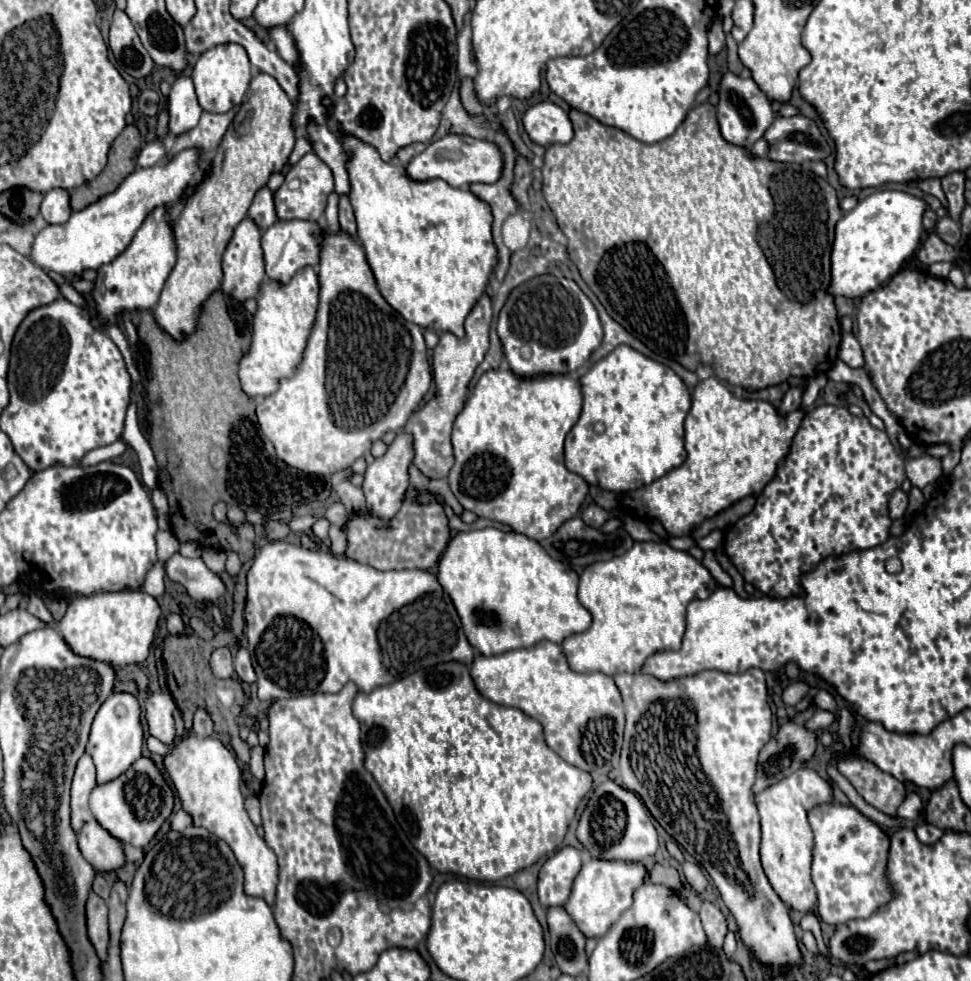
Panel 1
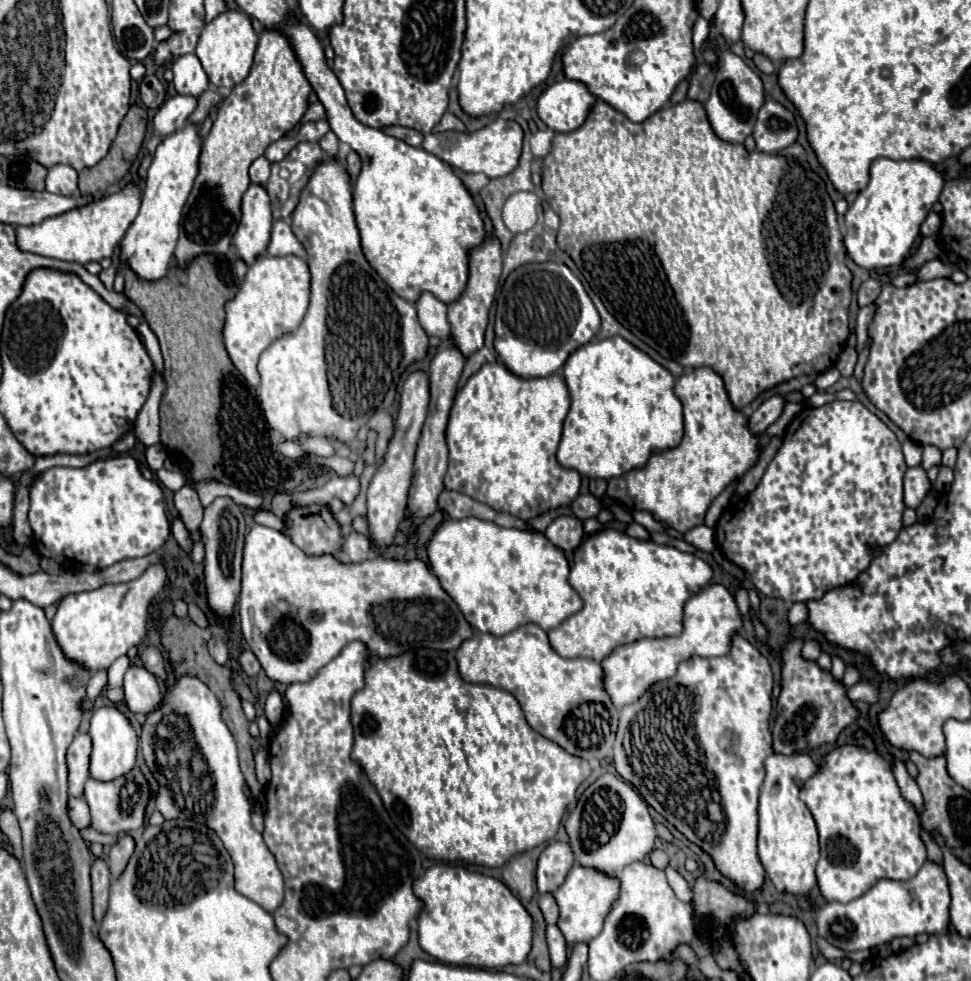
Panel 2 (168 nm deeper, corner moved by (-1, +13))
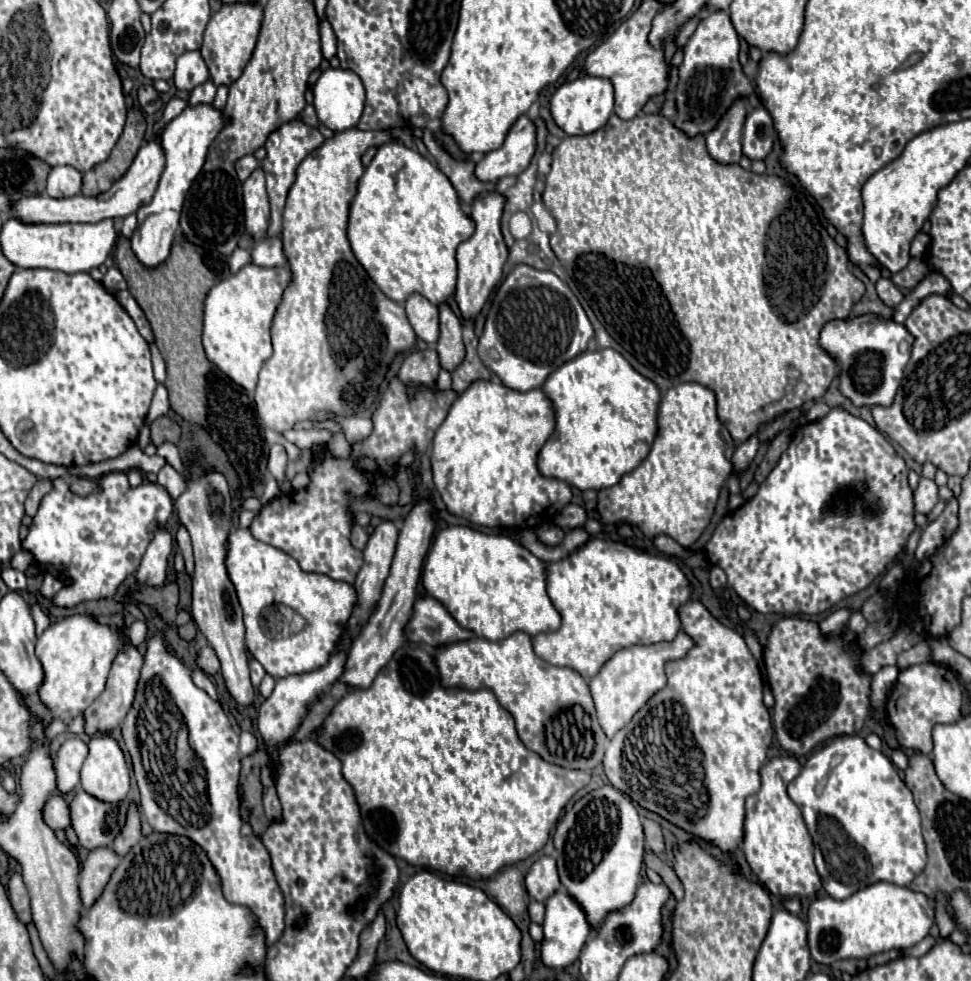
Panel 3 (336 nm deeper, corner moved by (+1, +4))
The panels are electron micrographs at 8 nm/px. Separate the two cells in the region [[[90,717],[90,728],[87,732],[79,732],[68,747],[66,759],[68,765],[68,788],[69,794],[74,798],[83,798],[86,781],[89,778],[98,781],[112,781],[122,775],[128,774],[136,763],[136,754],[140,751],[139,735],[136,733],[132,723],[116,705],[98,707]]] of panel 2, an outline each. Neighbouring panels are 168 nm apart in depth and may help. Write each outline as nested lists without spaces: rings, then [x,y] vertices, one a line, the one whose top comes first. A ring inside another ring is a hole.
[[[116,705],[98,707],[90,717],[87,733],[92,740],[90,756],[90,775],[98,781],[112,781],[128,774],[136,763],[136,754],[140,751],[139,735],[132,723]]]
[[[79,732],[68,747],[66,759],[68,765],[69,794],[74,798],[83,798],[86,781],[90,775],[90,756],[92,740],[87,732]]]

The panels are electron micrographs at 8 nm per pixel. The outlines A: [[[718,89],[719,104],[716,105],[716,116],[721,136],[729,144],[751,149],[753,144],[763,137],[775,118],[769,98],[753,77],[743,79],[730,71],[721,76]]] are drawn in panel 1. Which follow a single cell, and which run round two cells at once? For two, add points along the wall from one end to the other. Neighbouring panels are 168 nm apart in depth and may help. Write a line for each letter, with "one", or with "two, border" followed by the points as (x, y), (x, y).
A: one

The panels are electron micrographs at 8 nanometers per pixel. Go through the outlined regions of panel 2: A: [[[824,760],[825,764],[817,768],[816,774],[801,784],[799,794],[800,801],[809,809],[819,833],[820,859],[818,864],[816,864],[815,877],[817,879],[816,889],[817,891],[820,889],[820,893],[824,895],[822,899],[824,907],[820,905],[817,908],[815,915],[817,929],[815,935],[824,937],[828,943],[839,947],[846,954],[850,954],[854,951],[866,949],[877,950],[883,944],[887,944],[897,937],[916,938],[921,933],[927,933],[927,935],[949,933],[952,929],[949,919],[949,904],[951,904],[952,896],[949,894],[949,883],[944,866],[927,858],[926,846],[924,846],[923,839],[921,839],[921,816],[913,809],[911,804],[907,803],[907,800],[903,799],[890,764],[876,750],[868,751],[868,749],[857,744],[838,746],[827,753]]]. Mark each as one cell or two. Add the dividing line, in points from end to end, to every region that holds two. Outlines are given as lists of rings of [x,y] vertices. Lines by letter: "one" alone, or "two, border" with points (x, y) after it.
A: two, border (926, 857), (919, 869), (906, 881), (882, 881), (847, 902), (824, 902)

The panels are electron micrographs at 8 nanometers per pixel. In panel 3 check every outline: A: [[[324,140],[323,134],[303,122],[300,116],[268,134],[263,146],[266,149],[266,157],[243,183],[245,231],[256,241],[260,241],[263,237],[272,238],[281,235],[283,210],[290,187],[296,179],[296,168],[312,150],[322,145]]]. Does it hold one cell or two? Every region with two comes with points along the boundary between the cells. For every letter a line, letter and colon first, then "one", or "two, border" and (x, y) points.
A: two, border (260, 165), (264, 172), (269, 208), (265, 236)

